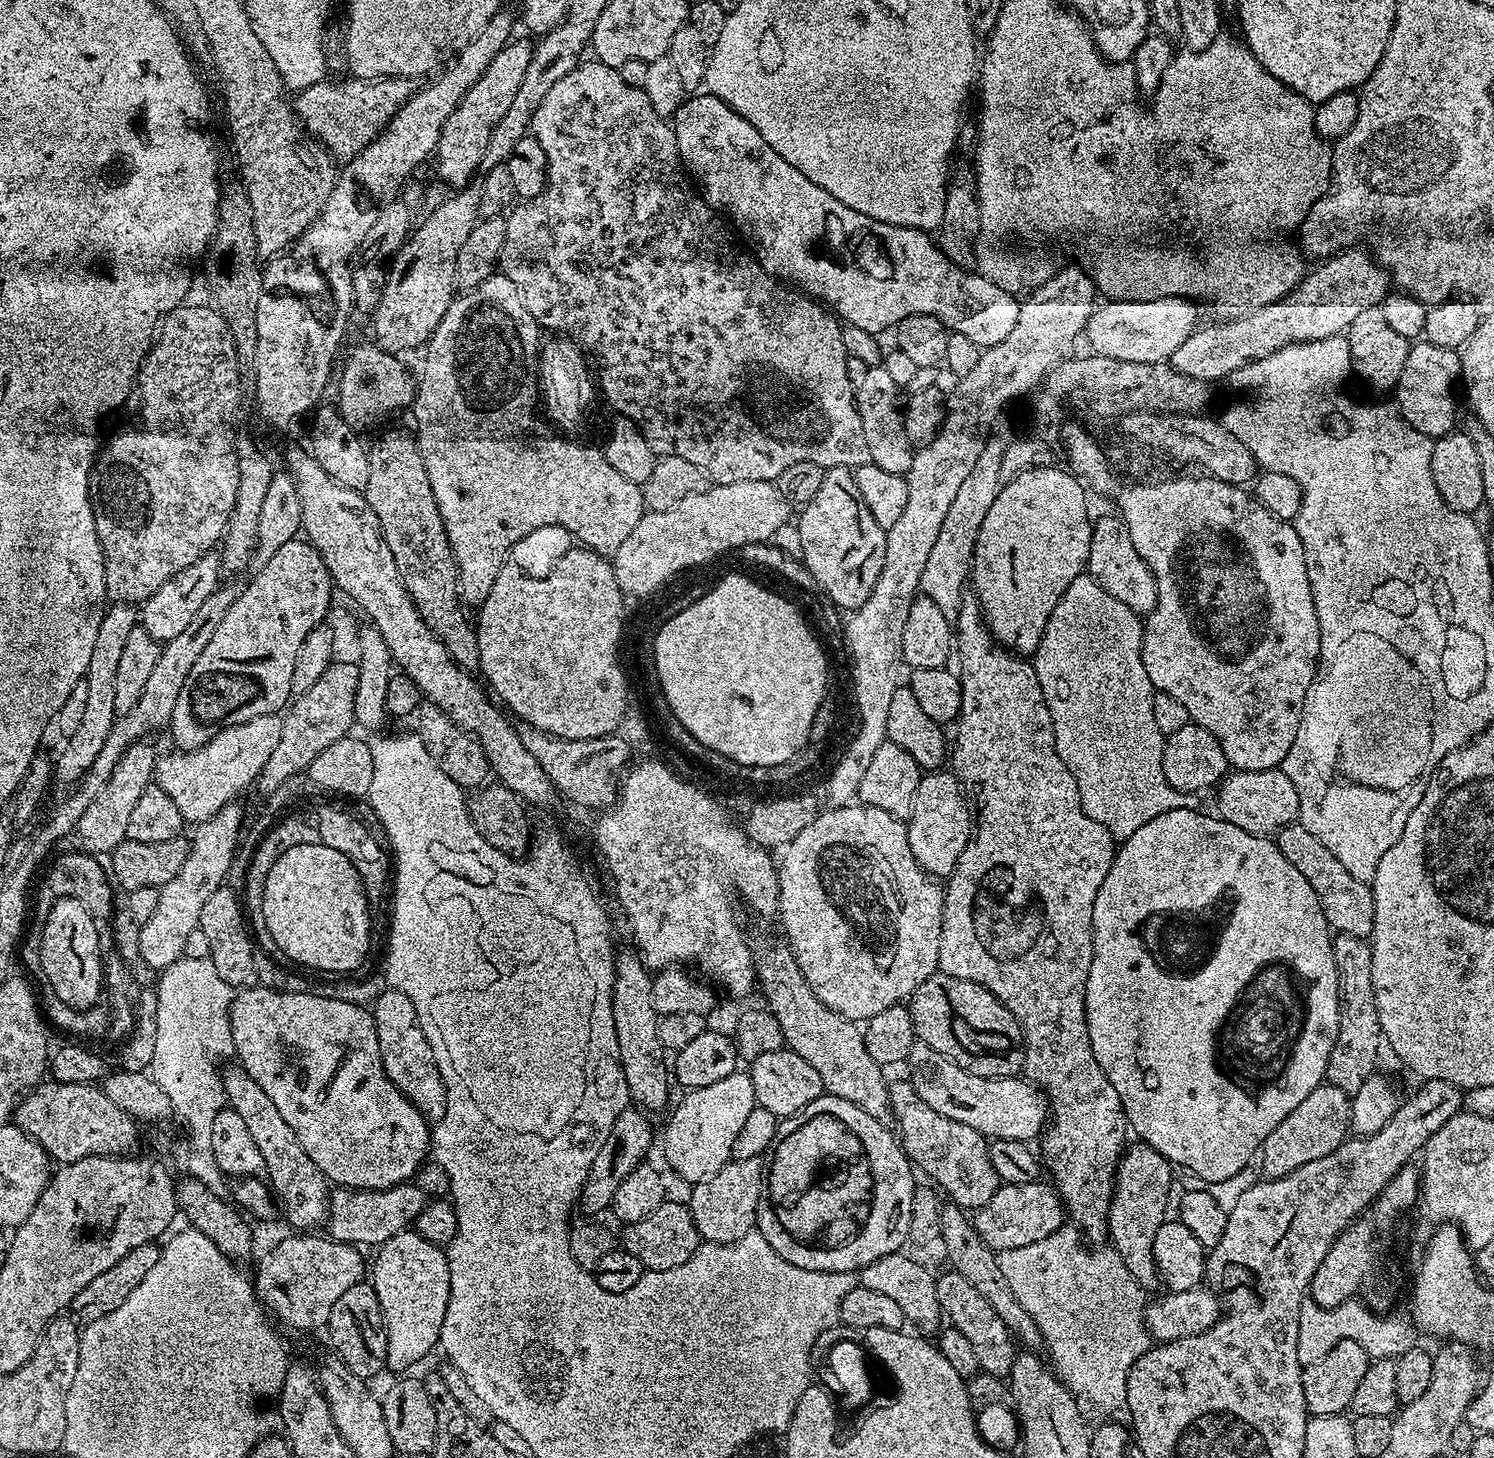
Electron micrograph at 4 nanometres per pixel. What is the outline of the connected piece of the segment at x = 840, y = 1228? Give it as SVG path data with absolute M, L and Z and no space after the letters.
M827 1094L810 1102L801 1112L795 1112L793 1116L785 1116L776 1125L776 1133L772 1139L770 1155L766 1160L764 1173L764 1193L760 1195L760 1205L756 1211L756 1228L770 1242L773 1250L786 1262L794 1266L802 1266L802 1270L814 1270L815 1272L847 1272L859 1273L860 1269L870 1266L870 1262L878 1262L878 1258L886 1258L886 1254L894 1254L901 1251L909 1243L908 1231L910 1230L910 1202L914 1198L914 1190L918 1187L918 1180L912 1177L914 1165L908 1159L899 1139L887 1132L885 1125L879 1120L870 1118L866 1110L854 1106L854 1102L846 1102L837 1096Z

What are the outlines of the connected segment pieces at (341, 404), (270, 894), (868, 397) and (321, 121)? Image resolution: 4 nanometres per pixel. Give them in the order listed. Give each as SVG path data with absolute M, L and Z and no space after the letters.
M370 340L351 350L340 376L338 407L343 420L352 429L366 432L396 410L411 405L416 382L399 360L401 359L397 355L385 351Z
M325 844L290 846L290 850L274 862L266 878L262 918L266 918L266 930L270 930L273 945L280 947L279 955L289 956L293 965L305 964L308 968L317 968L320 974L355 973L352 971L368 956L368 916L370 905L358 870L346 854Z
M868 366L863 372L864 377L857 379L854 387L862 431L866 434L866 447L870 450L870 463L887 470L889 474L904 476L910 470L914 446L906 438L901 385L890 378L890 373L883 366Z
M385 76L374 81L347 79L331 84L331 79L325 78L316 85L300 88L296 100L294 96L294 111L304 131L340 162L352 160L363 148L370 146L396 112L418 91L417 81L406 76Z

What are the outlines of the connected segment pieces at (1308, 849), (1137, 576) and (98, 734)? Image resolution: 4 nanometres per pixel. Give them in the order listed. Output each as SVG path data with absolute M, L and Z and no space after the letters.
M1299 822L1282 826L1274 833L1274 843L1276 848L1310 882L1314 889L1314 894L1318 894L1318 902L1322 906L1322 914L1326 918L1329 929L1333 933L1345 932L1365 938L1371 937L1372 923L1374 922L1374 898L1372 897L1371 887L1365 881L1354 878L1306 826Z
M1119 515L1104 516L1100 521L1097 519L1093 523L1086 572L1098 582L1098 586L1102 586L1114 598L1118 598L1118 602L1130 606L1130 610L1134 610L1141 618L1147 617L1158 602L1158 590L1152 572L1146 566L1142 554L1134 550L1130 530Z
M113 603L105 611L102 622L98 626L98 634L94 641L94 651L90 654L90 666L86 666L84 680L86 682L86 711L82 717L82 723L78 730L74 730L72 736L67 737L64 749L54 760L54 776L57 781L71 785L83 779L88 767L98 758L102 750L102 742L106 742L110 734L110 726L116 721L114 710L114 674L118 674L118 661L122 655L124 643L130 635L130 630L138 626L138 612L133 605Z

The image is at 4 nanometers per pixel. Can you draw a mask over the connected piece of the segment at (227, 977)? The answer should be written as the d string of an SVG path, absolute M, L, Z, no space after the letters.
M221 886L206 898L206 906L202 906L200 929L206 934L212 947L211 962L214 970L218 970L222 982L226 982L233 990L251 988L257 983L254 970L254 954L258 951L254 937L246 923L246 909L241 897L229 886Z

